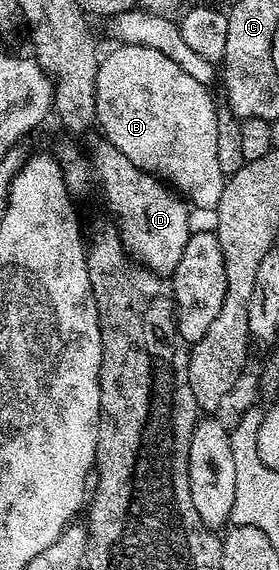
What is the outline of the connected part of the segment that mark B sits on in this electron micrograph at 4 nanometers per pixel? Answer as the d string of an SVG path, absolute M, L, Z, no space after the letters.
M122 44L116 45L115 48L116 50L112 54L104 53L102 55L99 63L99 71L97 72L95 121L98 129L103 129L102 137L106 141L111 142L113 148L117 148L117 152L124 154L128 160L133 160L133 164L137 164L137 168L154 174L156 178L178 191L192 207L200 206L201 209L207 210L207 212L214 211L215 206L221 200L225 175L221 172L221 164L217 164L217 102L211 99L209 92L211 90L206 85L198 83L197 80L193 80L184 69L179 68L173 60L169 60L168 56L157 51L156 48Z

